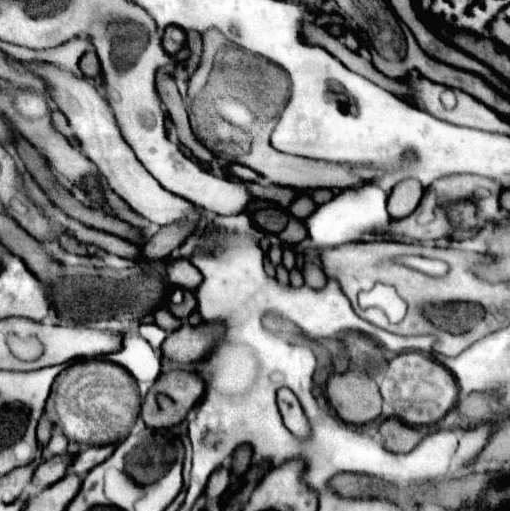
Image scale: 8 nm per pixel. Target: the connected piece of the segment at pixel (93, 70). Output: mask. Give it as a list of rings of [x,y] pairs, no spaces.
[[[87,52],[87,54],[83,54],[83,58],[79,60],[79,68],[81,68],[81,72],[83,72],[87,78],[95,78],[95,76],[101,72],[97,54],[95,54],[95,52]]]

